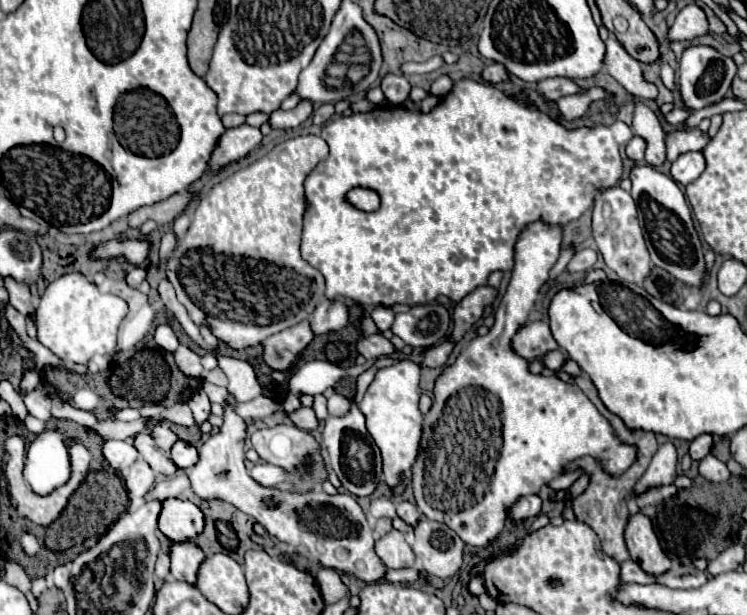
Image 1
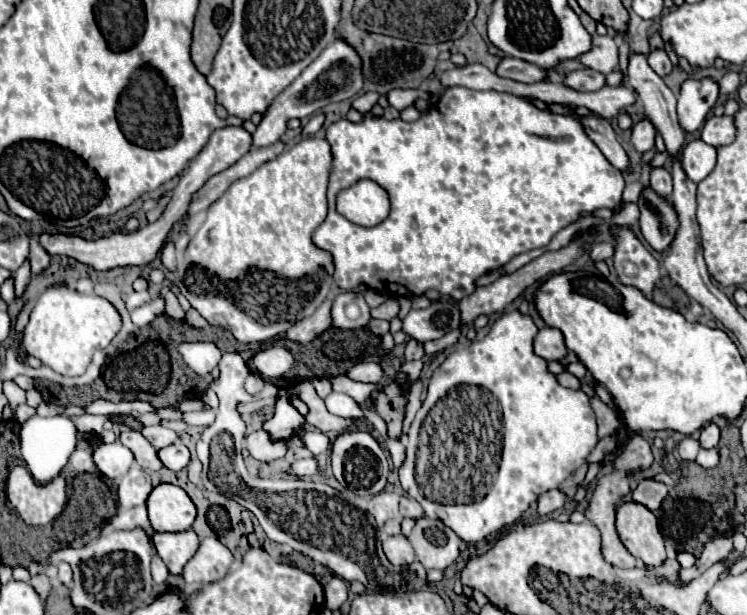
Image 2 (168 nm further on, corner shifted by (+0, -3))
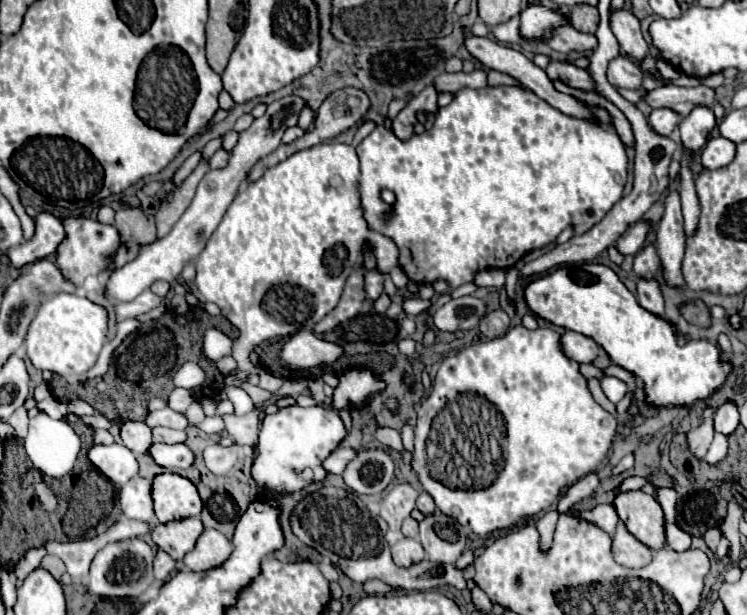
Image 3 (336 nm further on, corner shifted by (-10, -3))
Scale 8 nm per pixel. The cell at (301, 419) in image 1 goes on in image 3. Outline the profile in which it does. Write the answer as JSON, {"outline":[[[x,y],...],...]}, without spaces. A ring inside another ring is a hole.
{"outline":[[[378,428],[378,430],[376,430],[376,438],[378,438],[378,442],[382,442],[384,446],[388,446],[388,448],[400,452],[400,454],[406,452],[404,446],[402,446],[400,434],[398,434],[396,430],[392,430],[392,428]]]}

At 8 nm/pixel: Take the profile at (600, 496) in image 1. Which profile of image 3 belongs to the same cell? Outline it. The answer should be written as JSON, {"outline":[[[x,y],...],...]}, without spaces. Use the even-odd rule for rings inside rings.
{"outline":[[[618,522],[616,534],[614,534],[614,544],[612,544],[612,554],[614,560],[620,566],[626,568],[642,568],[646,564],[650,564],[654,550],[646,548],[646,544],[642,544],[640,540],[636,540],[622,522]]]}

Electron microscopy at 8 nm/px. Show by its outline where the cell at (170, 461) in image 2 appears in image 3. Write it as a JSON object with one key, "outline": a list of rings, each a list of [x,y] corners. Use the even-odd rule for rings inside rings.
{"outline":[[[152,444],[150,452],[152,460],[166,468],[166,470],[174,470],[174,468],[188,468],[194,462],[194,454],[190,452],[190,448],[186,444]]]}

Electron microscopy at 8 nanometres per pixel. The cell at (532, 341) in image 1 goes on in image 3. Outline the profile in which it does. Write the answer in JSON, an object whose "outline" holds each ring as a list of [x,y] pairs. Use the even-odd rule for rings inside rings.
{"outline":[[[566,332],[562,336],[562,348],[570,358],[574,358],[580,364],[594,362],[598,352],[602,350],[602,348],[598,348],[598,344],[594,344],[594,340],[590,340],[588,336],[582,336],[578,332]]]}

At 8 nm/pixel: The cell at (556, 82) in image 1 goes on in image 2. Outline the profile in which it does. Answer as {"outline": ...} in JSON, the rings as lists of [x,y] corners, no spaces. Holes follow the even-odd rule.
{"outline":[[[576,70],[564,76],[564,84],[578,92],[596,92],[604,86],[606,76],[594,70]]]}

